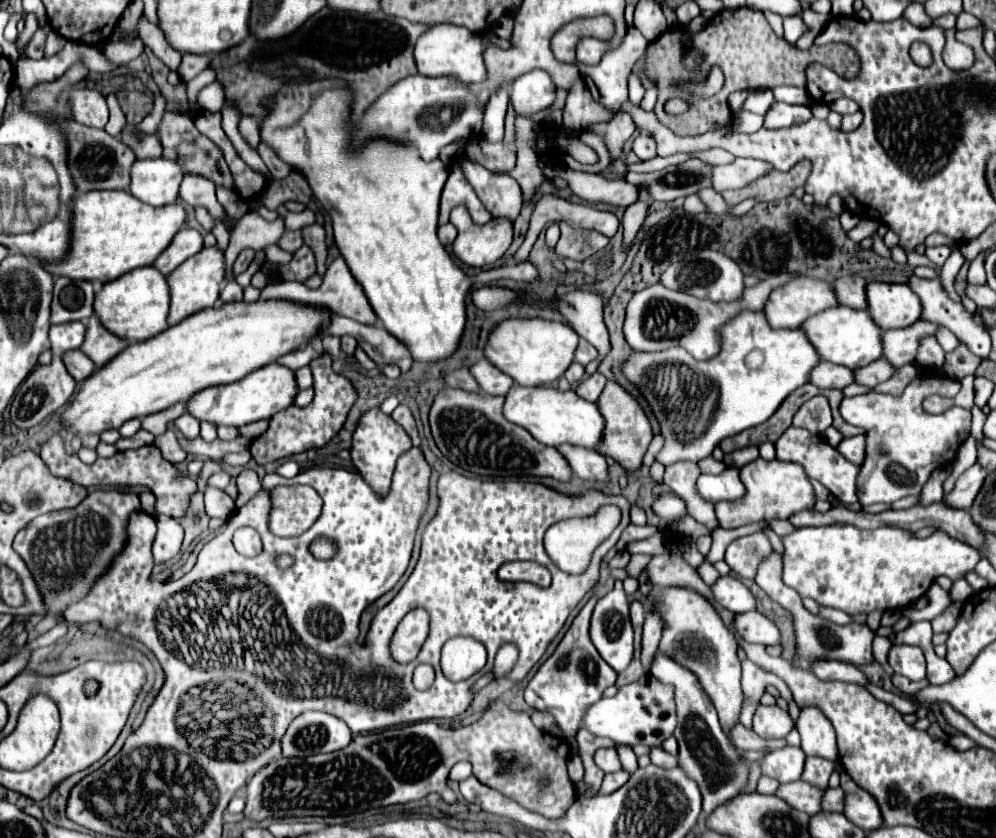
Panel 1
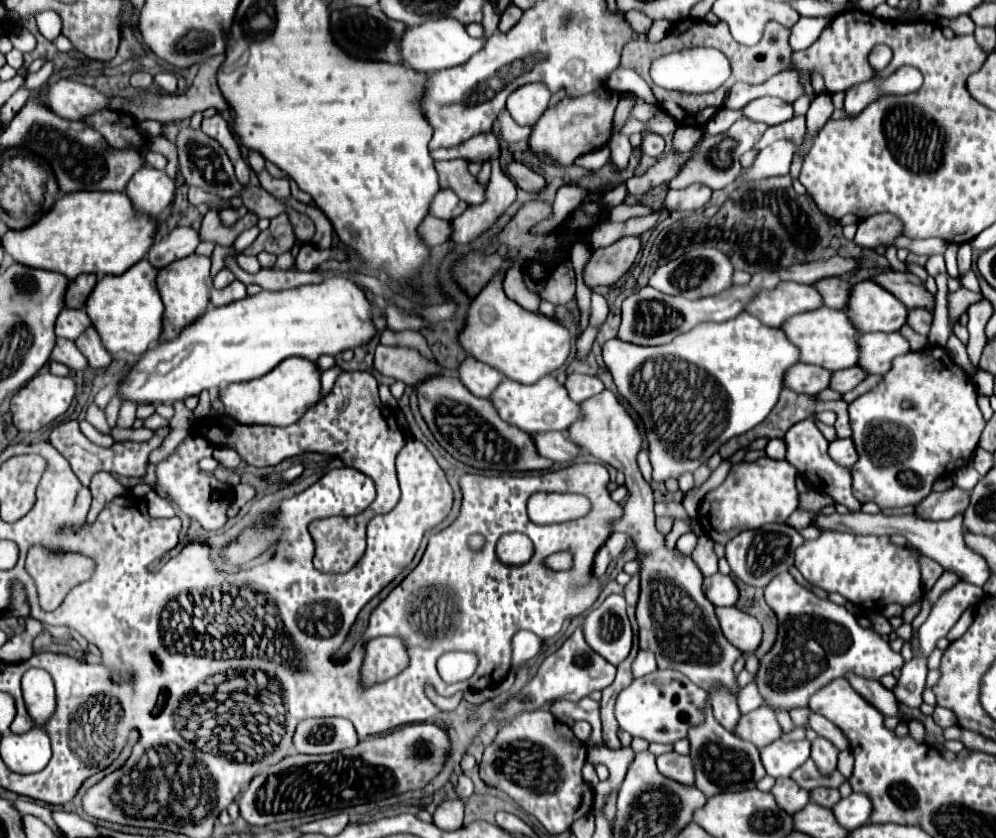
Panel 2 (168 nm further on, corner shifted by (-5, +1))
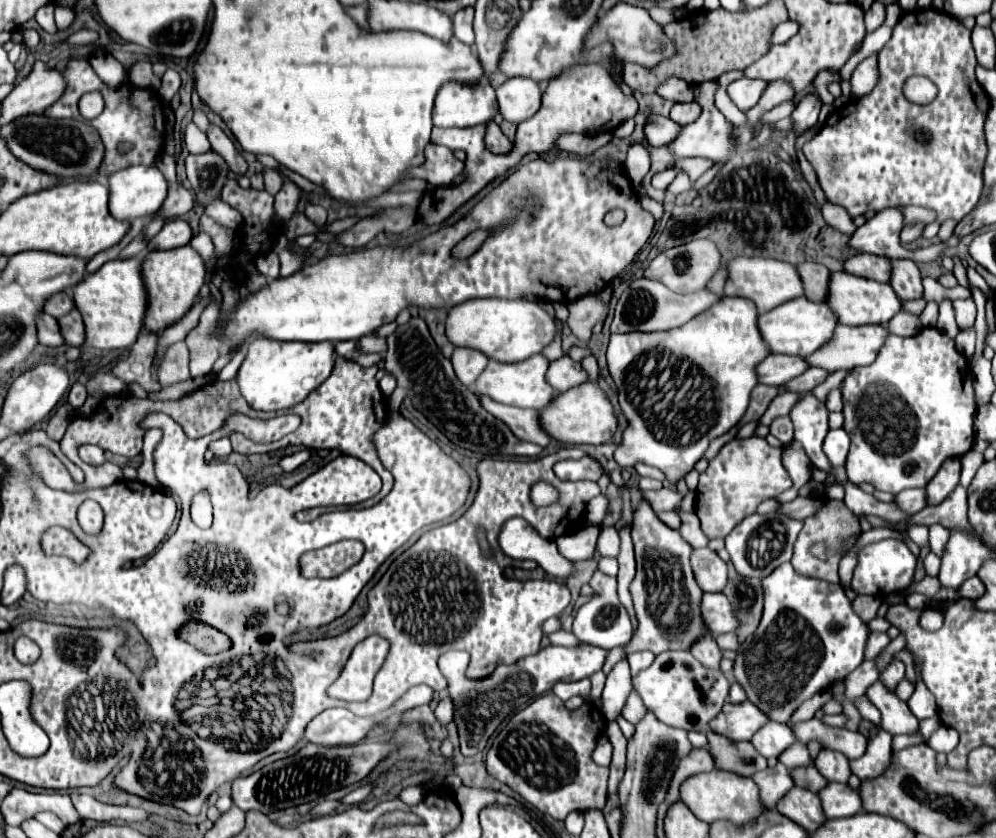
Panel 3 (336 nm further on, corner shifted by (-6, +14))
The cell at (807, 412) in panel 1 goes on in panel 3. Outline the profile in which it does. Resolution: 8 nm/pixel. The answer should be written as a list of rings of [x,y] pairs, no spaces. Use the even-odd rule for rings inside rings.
[[[839,389],[829,391],[829,395],[827,395],[827,399],[825,399],[825,407],[827,407],[829,411],[841,411],[843,403],[841,403],[841,391],[839,391]]]

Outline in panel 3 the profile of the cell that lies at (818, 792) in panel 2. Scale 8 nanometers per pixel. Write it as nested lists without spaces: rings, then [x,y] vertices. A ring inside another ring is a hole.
[[[809,765],[809,767],[797,767],[791,771],[791,777],[795,781],[797,787],[803,787],[803,789],[809,789],[813,793],[819,793],[819,789],[823,785],[827,785],[827,779],[815,769],[815,765]]]

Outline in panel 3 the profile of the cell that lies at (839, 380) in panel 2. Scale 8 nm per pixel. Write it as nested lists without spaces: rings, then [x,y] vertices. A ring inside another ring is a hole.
[[[811,367],[805,373],[801,373],[799,377],[795,377],[793,381],[787,381],[785,385],[781,385],[779,387],[779,393],[785,393],[785,391],[791,391],[791,393],[807,393],[807,391],[815,389],[827,375],[829,375],[827,371],[817,369],[817,367]]]

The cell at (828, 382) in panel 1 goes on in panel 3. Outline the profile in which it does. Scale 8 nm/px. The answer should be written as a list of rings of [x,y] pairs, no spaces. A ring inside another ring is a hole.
[[[771,353],[755,367],[755,373],[757,373],[759,383],[779,387],[791,381],[793,377],[797,377],[799,373],[803,373],[805,369],[807,369],[807,363],[803,357]]]

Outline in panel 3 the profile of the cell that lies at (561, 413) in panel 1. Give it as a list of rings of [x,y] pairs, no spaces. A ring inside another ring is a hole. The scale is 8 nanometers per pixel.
[[[533,355],[533,357],[519,361],[519,363],[489,361],[485,371],[475,381],[475,391],[487,393],[489,397],[493,397],[495,401],[505,403],[505,405],[529,407],[529,409],[541,411],[551,401],[551,397],[555,395],[555,391],[551,391],[551,385],[547,385],[547,381],[545,381],[547,365],[549,365],[549,361],[543,355]]]

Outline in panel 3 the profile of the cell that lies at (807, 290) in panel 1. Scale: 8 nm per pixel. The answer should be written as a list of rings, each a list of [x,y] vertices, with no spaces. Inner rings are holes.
[[[733,257],[727,263],[725,295],[751,299],[757,305],[757,313],[767,313],[777,305],[803,295],[803,283],[791,263],[765,257]]]

